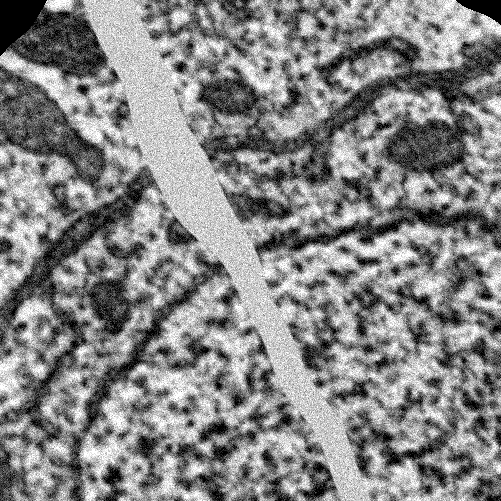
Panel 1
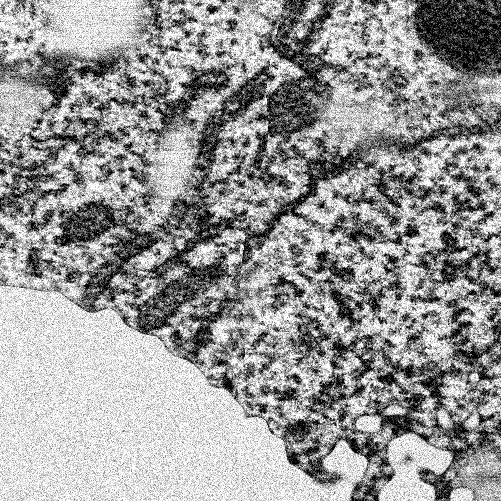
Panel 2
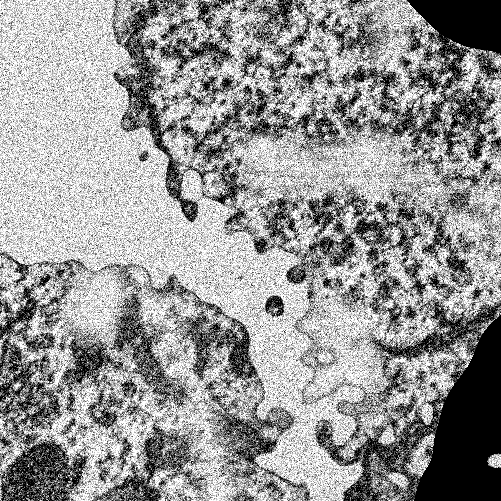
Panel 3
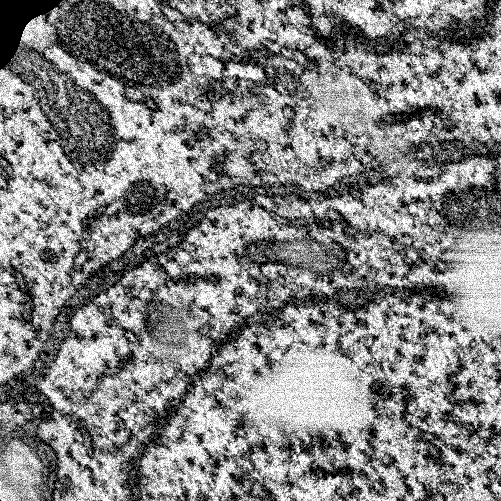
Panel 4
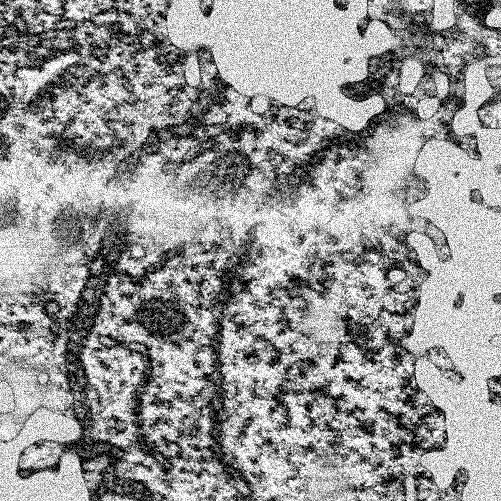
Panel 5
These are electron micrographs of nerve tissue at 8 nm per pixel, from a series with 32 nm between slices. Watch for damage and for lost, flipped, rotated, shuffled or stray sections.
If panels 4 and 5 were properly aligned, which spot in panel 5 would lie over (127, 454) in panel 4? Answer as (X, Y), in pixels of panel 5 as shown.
(201, 445)

